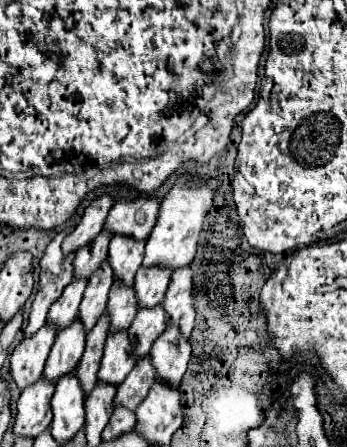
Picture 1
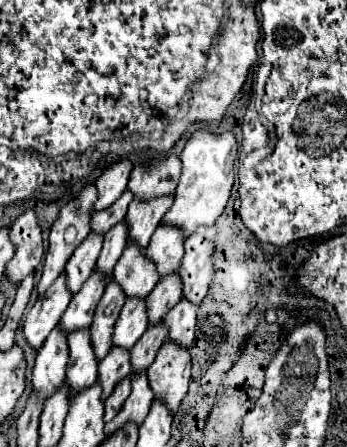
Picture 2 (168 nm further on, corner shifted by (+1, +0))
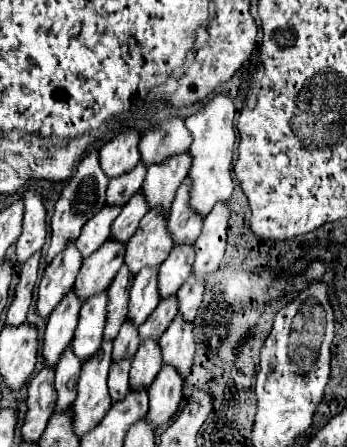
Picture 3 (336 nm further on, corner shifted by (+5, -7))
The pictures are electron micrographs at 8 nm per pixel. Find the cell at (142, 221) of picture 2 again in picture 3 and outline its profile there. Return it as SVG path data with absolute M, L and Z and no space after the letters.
M185 152L185 154L179 154L167 160L161 166L147 168L147 176L145 176L141 192L149 208L161 206L161 210L167 212L167 208L171 206L171 200L175 198L179 184L183 184L183 180L187 178L189 166L191 166L191 156L189 152Z

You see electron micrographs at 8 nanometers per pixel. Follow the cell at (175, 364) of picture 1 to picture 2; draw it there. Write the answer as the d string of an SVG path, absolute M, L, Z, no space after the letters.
M181 297L181 301L167 313L165 317L165 325L169 327L169 335L167 339L189 347L195 339L195 315L197 315L199 305L191 303L189 299Z

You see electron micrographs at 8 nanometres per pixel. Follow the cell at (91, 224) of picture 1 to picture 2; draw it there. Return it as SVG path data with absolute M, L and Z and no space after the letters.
M129 159L115 161L103 169L103 173L95 181L97 191L99 191L99 199L97 199L93 211L107 209L115 203L115 199L119 199L119 193L123 193L127 189L131 169L133 169L133 163Z

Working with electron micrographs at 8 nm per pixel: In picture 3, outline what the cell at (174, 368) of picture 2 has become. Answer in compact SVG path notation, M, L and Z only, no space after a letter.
M175 316L167 332L159 340L161 356L165 366L173 366L179 376L187 378L193 364L195 340L193 340L193 324L185 322L181 316Z

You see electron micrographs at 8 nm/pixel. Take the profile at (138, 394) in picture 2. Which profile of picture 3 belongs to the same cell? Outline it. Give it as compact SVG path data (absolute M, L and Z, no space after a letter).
M145 340L133 362L131 362L131 374L129 374L129 386L131 388L149 388L155 380L155 376L159 374L161 368L161 350L159 350L159 342L155 340Z

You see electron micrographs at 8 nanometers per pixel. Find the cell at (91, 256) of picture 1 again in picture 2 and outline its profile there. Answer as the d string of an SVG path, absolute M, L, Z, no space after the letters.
M129 189L123 191L123 195L111 207L93 215L91 229L99 229L99 233L105 233L107 229L111 229L111 225L117 225L125 217L127 207L129 207L131 201L133 201L133 193Z

